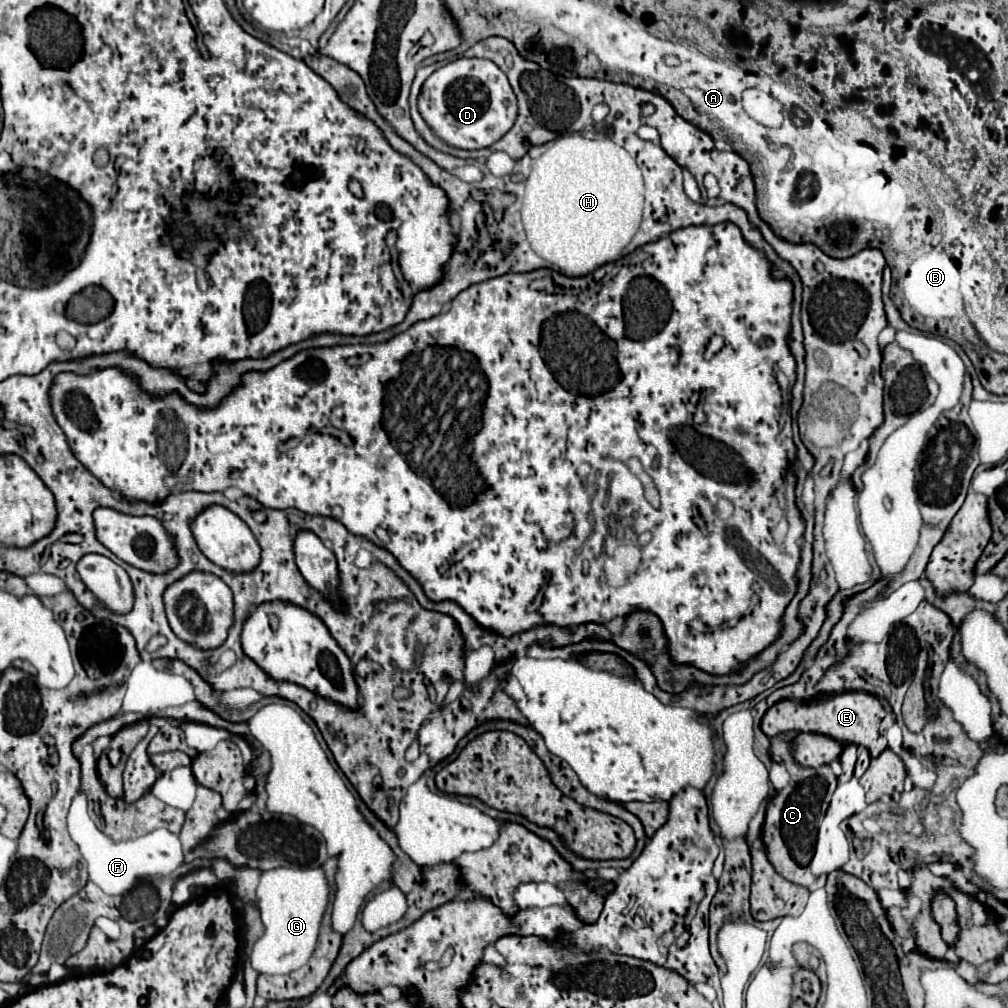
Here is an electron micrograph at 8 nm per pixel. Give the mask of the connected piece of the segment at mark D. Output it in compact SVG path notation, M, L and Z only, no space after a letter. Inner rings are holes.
M458 58L436 70L422 86L418 110L440 140L454 148L478 150L498 142L516 122L518 100L506 74L490 60Z

